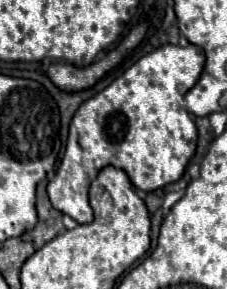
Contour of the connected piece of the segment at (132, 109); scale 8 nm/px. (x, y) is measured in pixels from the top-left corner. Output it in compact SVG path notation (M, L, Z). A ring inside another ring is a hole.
M189 44L187 48L161 46L151 54L145 54L141 60L137 60L123 76L113 80L105 90L85 100L75 112L71 122L73 132L77 132L77 144L81 148L81 154L63 156L59 170L55 172L53 180L47 184L47 194L51 204L59 212L71 216L75 222L89 224L93 220L93 210L87 198L87 190L103 166L121 168L123 172L127 172L133 186L145 192L177 182L187 168L189 158L195 154L195 144L197 144L197 128L189 112L183 108L183 96L199 80L203 66L205 66L205 54L201 48L193 44Z

